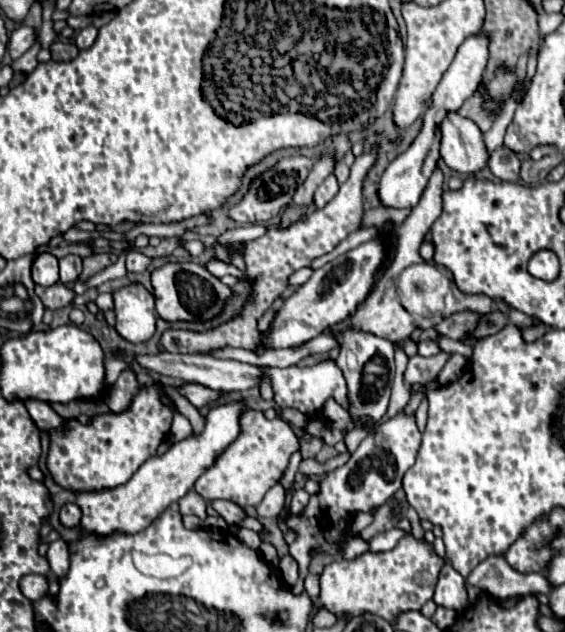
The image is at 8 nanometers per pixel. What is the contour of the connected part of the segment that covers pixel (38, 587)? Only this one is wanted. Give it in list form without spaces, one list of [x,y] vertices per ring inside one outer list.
[[[28,574],[20,580],[20,592],[28,598],[28,600],[38,600],[48,592],[48,582],[46,578],[42,578],[40,574]]]

